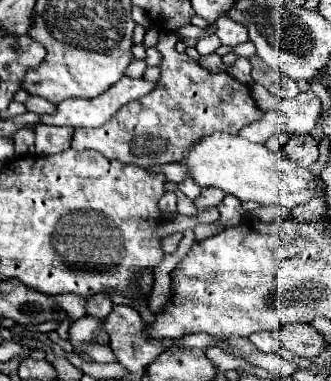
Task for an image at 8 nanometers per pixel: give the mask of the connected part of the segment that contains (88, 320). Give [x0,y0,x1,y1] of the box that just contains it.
[70,316,104,346]

